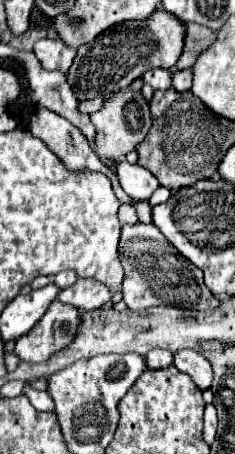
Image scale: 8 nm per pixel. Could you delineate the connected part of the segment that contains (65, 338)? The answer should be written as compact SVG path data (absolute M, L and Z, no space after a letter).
M54 299L46 315L16 341L16 355L26 363L46 363L50 355L64 351L74 341L80 327L80 311Z

